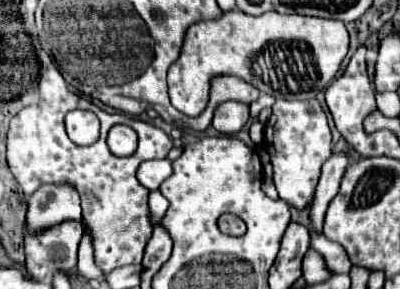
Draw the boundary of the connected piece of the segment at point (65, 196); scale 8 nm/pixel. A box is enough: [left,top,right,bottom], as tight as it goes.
[27,184,81,230]

